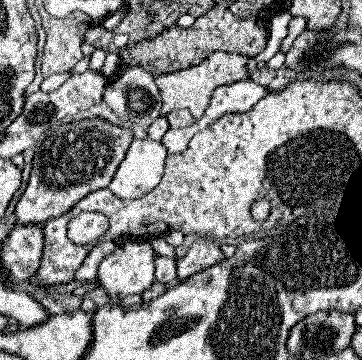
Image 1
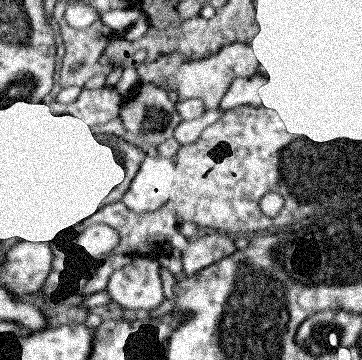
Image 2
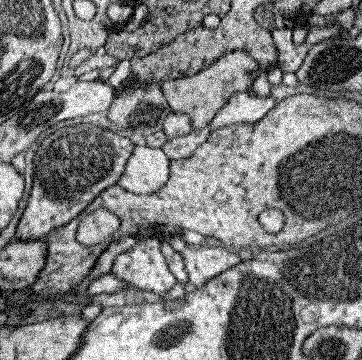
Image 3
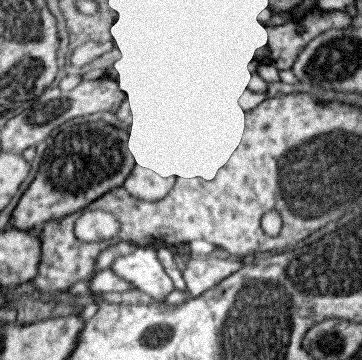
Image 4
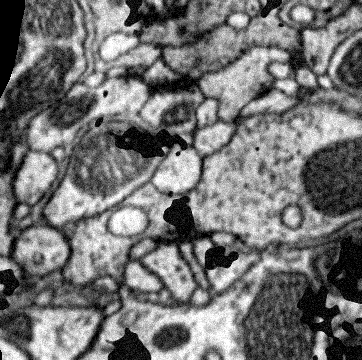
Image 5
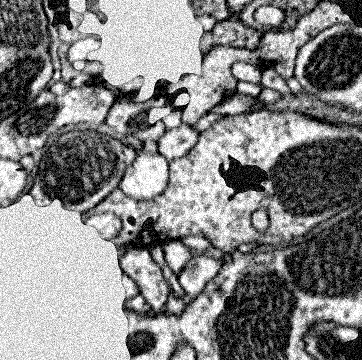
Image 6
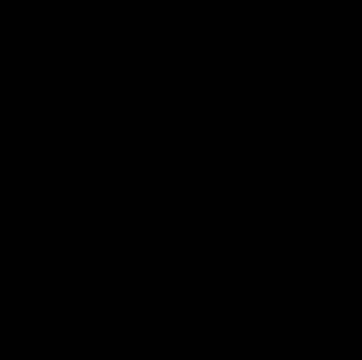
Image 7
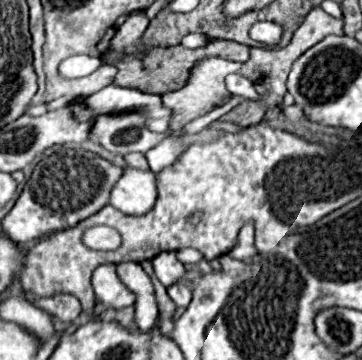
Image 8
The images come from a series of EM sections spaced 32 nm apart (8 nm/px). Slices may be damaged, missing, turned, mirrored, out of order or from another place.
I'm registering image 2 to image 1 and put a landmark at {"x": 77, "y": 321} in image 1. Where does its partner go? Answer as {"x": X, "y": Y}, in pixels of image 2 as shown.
{"x": 84, "y": 334}

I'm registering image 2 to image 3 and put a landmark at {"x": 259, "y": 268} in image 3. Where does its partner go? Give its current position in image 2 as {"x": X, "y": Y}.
{"x": 254, "y": 254}

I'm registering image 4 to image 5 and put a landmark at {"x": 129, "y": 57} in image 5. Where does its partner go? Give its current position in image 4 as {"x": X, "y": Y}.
{"x": 102, "y": 62}

